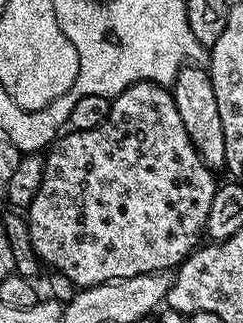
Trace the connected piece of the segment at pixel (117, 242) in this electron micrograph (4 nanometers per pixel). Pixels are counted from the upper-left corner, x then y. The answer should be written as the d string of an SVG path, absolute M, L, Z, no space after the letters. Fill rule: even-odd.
M134 81L125 91L121 91L113 98L105 123L89 131L76 129L68 134L68 137L60 136L46 150L45 179L41 179L41 188L37 190L37 196L33 198L31 206L25 210L29 239L33 241L33 251L37 251L40 262L44 266L52 265L58 276L69 279L79 289L129 279L130 276L168 272L182 265L183 260L190 253L195 252L200 244L199 236L201 238L204 236L209 219L209 207L213 204L217 182L215 182L216 174L199 158L189 139L185 131L185 123L181 123L181 115L177 115L177 103L171 98L170 88L156 85L154 81Z

